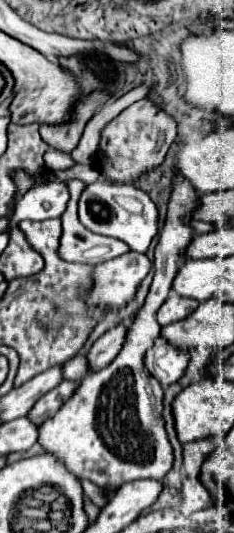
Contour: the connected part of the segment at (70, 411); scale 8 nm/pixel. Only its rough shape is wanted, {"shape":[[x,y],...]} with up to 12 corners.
{"shape":[[175,175],[123,349],[37,443],[101,489],[163,479],[173,449],[147,371],[197,191]]}

